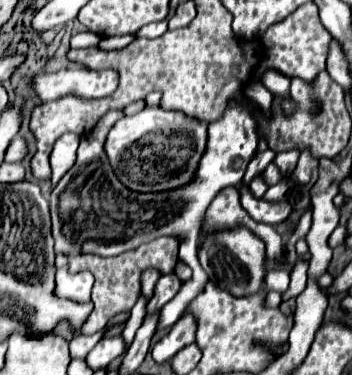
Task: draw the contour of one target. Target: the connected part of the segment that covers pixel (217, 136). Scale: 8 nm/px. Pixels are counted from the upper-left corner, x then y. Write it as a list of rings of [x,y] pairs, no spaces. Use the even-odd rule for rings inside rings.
[[[228,106],[224,118],[208,124],[208,144],[198,162],[196,176],[180,188],[174,188],[168,192],[156,192],[156,194],[140,194],[140,192],[126,188],[114,176],[110,164],[108,164],[108,158],[104,154],[104,138],[108,134],[108,130],[112,128],[112,124],[122,116],[124,114],[120,110],[108,112],[104,118],[100,118],[100,122],[92,128],[92,132],[88,132],[80,138],[80,156],[76,160],[76,166],[70,168],[62,176],[62,180],[56,184],[56,188],[52,190],[50,214],[52,214],[52,236],[56,240],[54,248],[56,248],[56,252],[62,252],[66,256],[72,252],[80,252],[80,254],[84,252],[84,254],[96,254],[96,256],[118,256],[122,252],[136,250],[138,246],[152,242],[160,236],[178,236],[180,238],[180,258],[192,269],[192,278],[182,282],[178,294],[162,306],[158,326],[156,326],[156,330],[162,330],[162,328],[172,326],[176,322],[176,318],[186,312],[188,304],[200,292],[204,292],[208,276],[204,274],[198,256],[196,256],[196,244],[198,244],[198,234],[200,234],[200,226],[204,220],[204,212],[222,188],[238,186],[242,207],[256,222],[276,226],[290,216],[293,208],[288,201],[268,202],[256,199],[249,187],[242,184],[246,166],[252,160],[252,156],[256,154],[256,146],[258,146],[256,122],[252,122],[252,114],[248,108]],[[92,162],[96,162],[96,168],[90,170],[88,164],[92,164]],[[68,184],[82,184],[88,190],[88,196],[84,196],[86,200],[80,198],[82,212],[78,210],[72,214],[72,224],[68,224],[68,210],[60,212],[60,194],[68,190]]]

